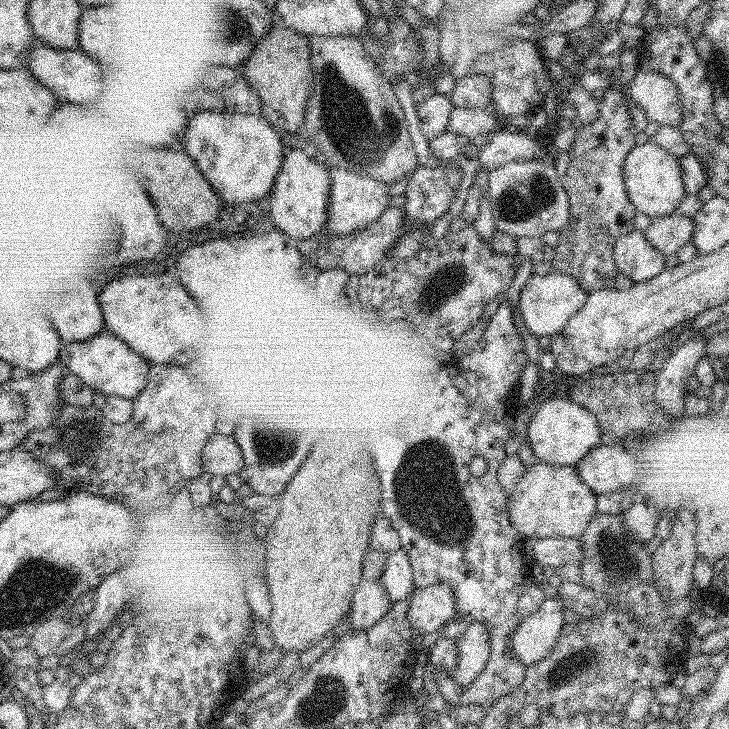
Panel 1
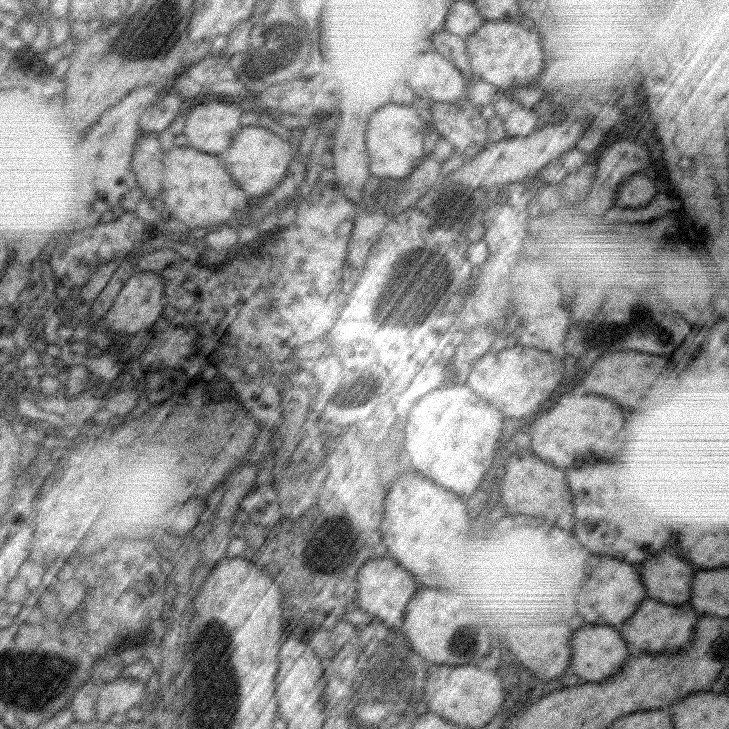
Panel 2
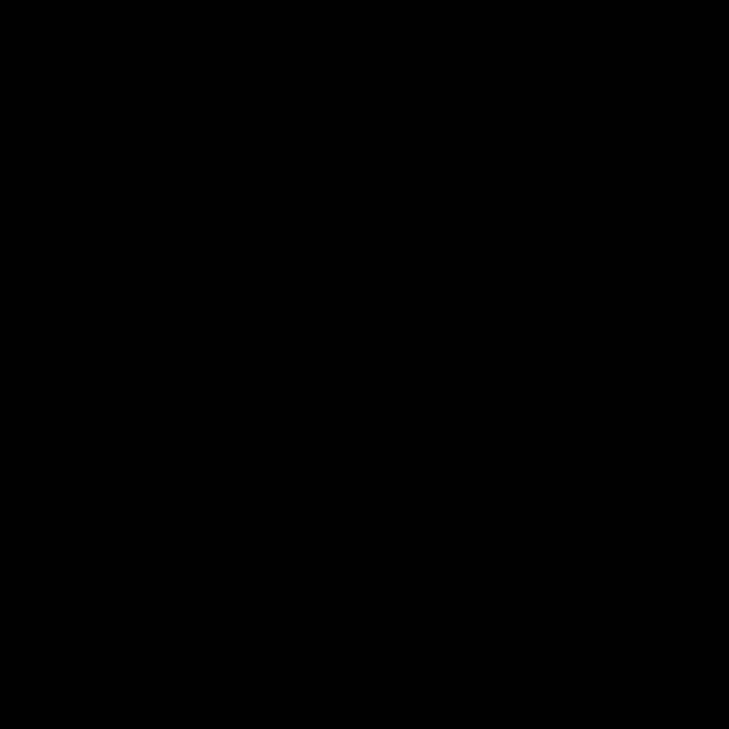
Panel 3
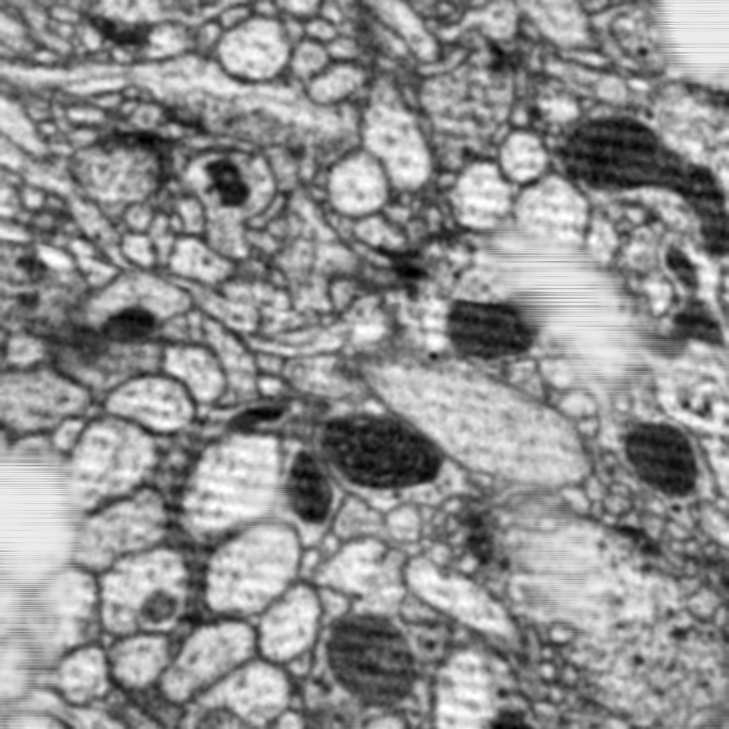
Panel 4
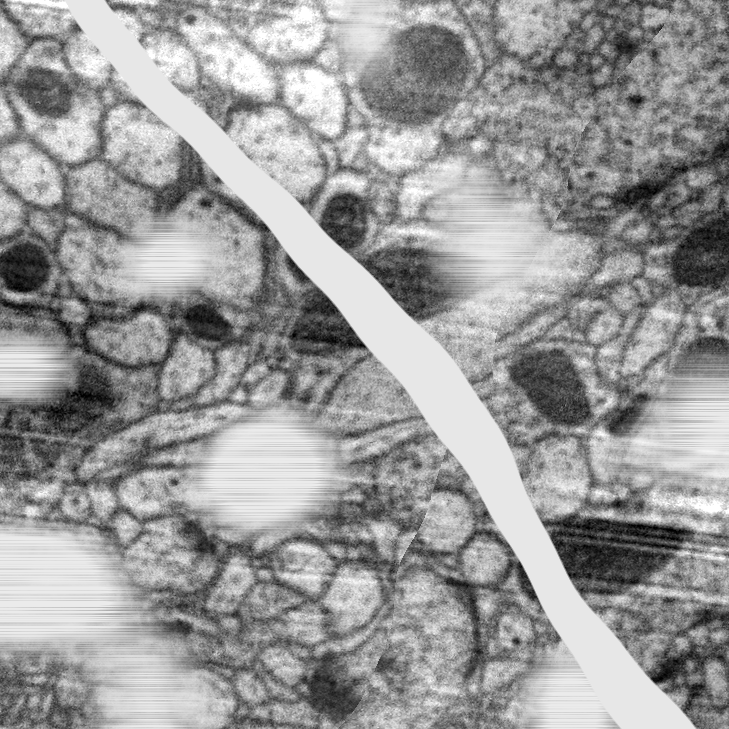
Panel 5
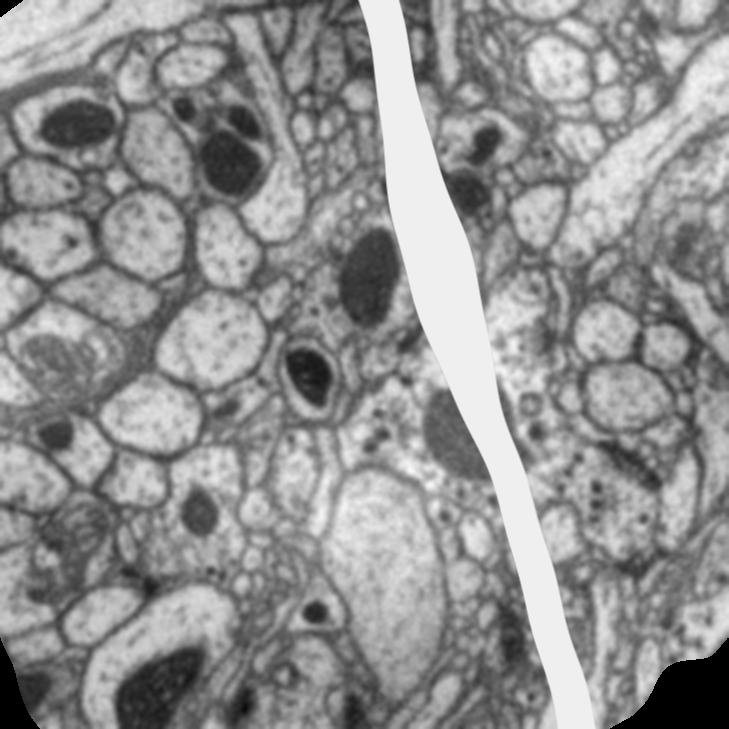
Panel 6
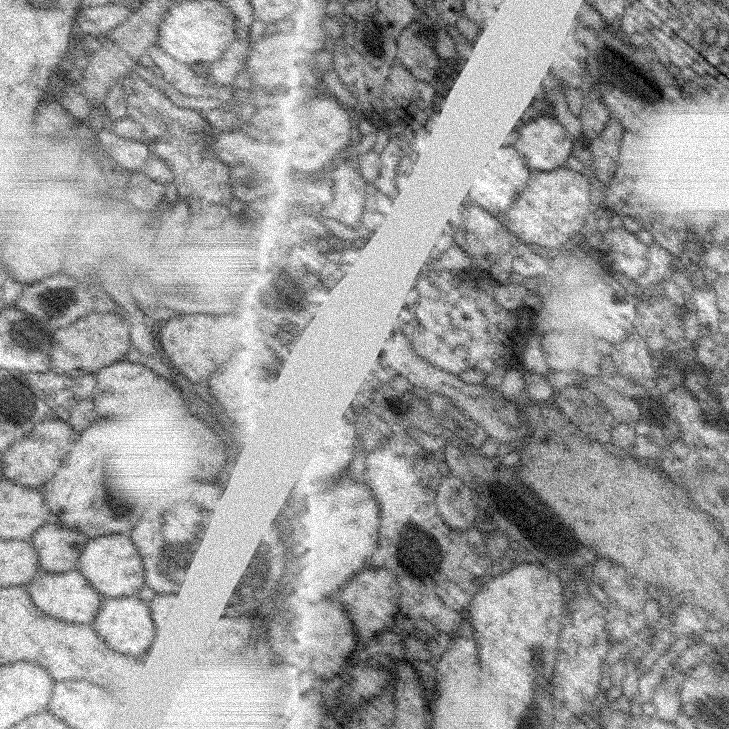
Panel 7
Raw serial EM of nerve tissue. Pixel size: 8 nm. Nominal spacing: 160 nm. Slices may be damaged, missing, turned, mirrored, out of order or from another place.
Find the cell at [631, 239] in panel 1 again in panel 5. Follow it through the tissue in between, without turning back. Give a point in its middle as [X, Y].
[285, 667]

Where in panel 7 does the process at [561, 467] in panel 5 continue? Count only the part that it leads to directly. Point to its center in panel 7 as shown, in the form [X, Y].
[555, 203]

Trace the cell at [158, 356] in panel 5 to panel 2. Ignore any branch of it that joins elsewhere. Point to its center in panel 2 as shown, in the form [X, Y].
[515, 380]

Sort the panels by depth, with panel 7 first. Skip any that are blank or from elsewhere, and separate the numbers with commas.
7, 2, 6, 1, 4, 5

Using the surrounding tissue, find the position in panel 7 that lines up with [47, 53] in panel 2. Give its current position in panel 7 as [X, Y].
[700, 77]

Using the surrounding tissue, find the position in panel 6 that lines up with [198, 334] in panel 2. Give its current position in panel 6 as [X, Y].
[473, 486]

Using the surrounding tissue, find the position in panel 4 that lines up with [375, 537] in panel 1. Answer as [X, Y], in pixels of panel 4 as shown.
[517, 381]

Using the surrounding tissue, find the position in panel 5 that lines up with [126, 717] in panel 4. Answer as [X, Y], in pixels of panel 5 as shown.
[168, 8]

